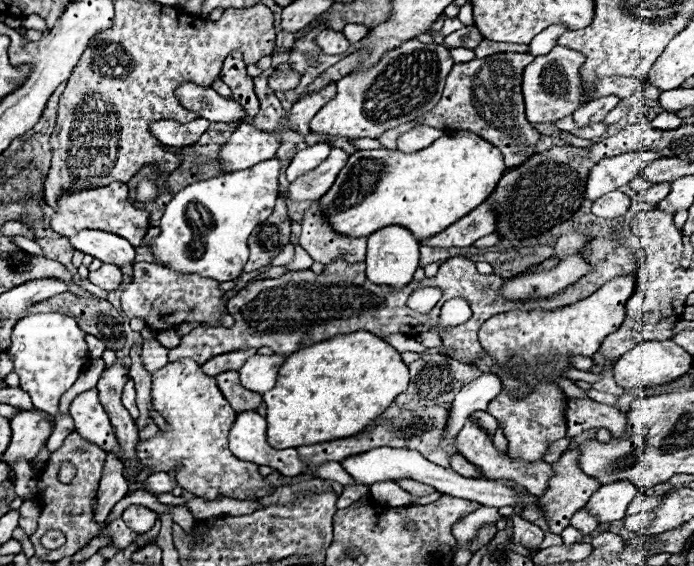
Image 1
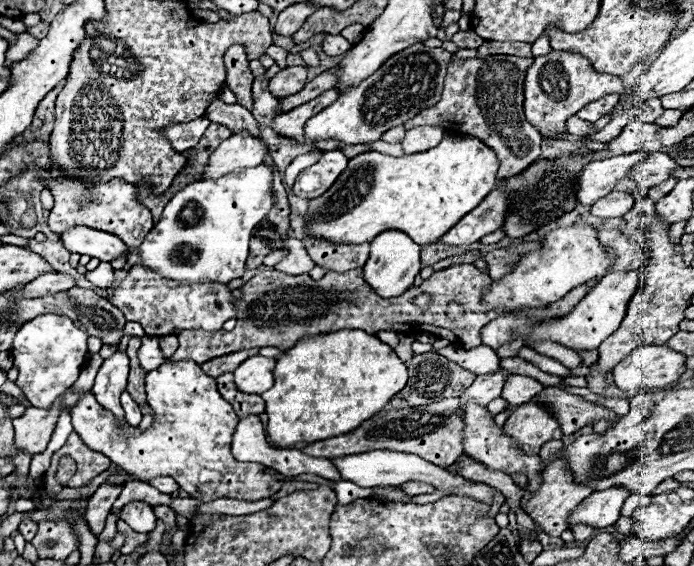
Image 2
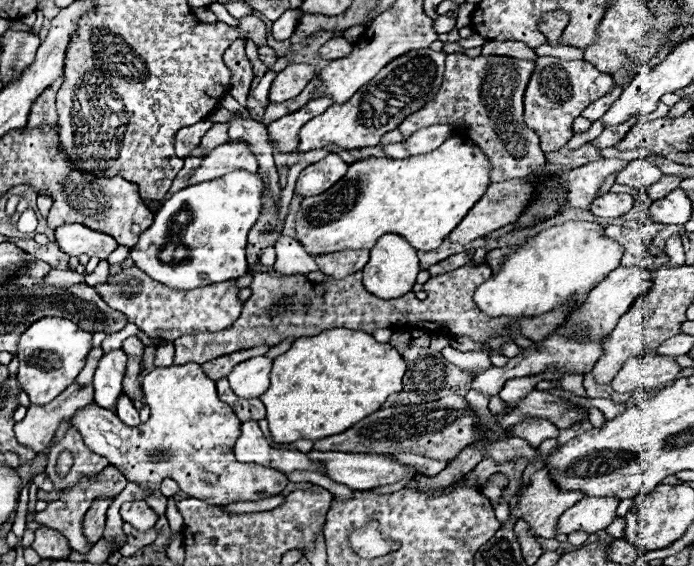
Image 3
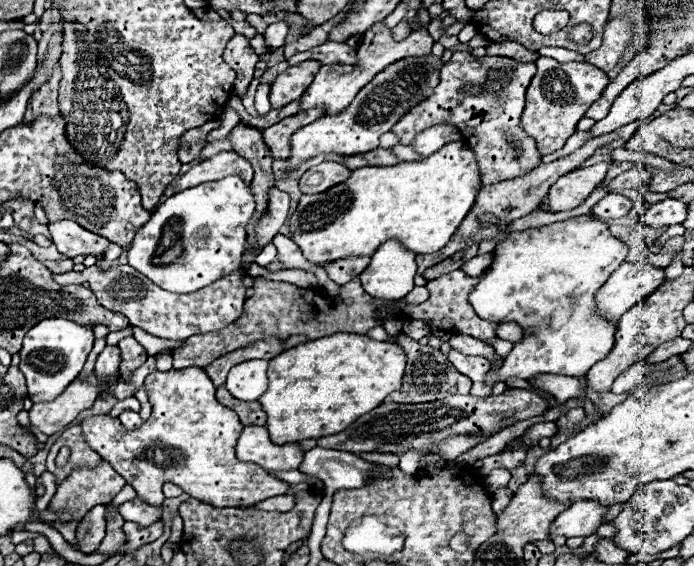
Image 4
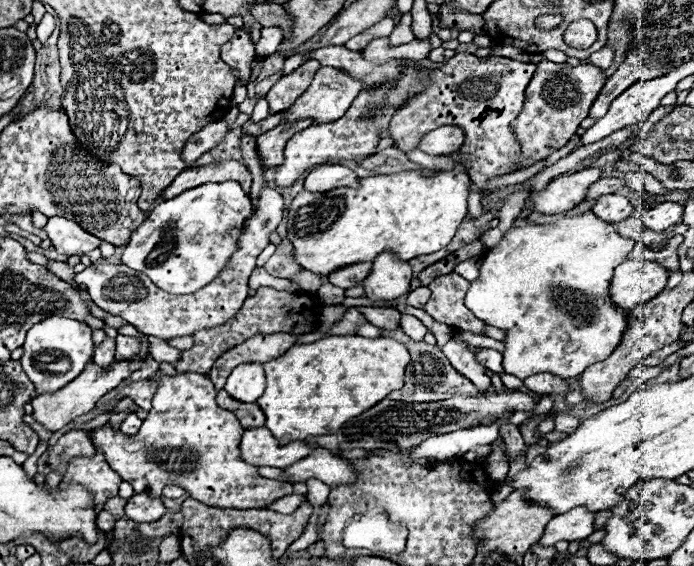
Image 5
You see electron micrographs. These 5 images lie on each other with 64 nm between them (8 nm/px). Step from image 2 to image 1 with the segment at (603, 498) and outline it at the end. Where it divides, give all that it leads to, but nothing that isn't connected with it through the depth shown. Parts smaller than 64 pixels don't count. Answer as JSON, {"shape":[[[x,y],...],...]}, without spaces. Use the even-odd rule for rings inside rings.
{"shape":[[[626,480],[612,482],[606,486],[600,486],[600,490],[592,494],[592,500],[588,500],[584,508],[592,516],[596,516],[600,524],[614,522],[624,518],[624,512],[636,494],[638,490],[632,486],[632,482],[626,482]]]}

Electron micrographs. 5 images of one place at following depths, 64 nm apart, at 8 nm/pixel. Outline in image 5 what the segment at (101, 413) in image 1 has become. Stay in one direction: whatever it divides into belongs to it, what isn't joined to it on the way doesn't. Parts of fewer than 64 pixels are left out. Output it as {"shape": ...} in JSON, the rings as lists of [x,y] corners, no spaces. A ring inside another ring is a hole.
{"shape":[[[184,372],[178,376],[162,376],[152,398],[152,410],[136,436],[124,436],[112,428],[96,428],[92,430],[92,442],[104,452],[108,464],[122,476],[122,480],[132,484],[136,494],[150,492],[154,498],[160,498],[162,488],[174,484],[184,488],[192,498],[216,508],[264,508],[294,494],[292,484],[262,478],[252,464],[244,464],[244,460],[240,460],[240,436],[244,434],[244,428],[232,412],[216,406],[214,398],[214,384],[202,374]]]}

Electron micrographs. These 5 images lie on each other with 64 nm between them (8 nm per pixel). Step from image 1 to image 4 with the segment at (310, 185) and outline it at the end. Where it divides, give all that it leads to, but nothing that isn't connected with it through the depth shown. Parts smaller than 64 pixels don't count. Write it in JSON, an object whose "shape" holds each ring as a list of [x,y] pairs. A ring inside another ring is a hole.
{"shape":[[[322,162],[314,168],[310,168],[302,178],[300,178],[300,190],[302,194],[318,194],[326,192],[328,188],[342,184],[352,176],[352,170],[346,168],[344,164],[338,162]]]}

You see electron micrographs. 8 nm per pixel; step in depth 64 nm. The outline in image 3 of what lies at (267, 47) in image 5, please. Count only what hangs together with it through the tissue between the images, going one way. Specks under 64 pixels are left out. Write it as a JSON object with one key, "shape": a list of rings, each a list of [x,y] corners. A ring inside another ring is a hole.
{"shape":[[[288,10],[284,12],[270,28],[270,36],[276,40],[276,42],[282,42],[282,40],[288,40],[296,28],[296,16],[302,16],[302,10]]]}

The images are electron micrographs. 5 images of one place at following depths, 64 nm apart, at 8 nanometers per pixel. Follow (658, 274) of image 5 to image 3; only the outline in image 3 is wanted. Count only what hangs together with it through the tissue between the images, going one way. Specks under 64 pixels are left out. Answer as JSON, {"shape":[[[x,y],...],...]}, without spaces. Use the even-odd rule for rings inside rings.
{"shape":[[[618,266],[612,270],[590,294],[586,304],[570,318],[572,324],[584,326],[588,336],[598,338],[602,334],[610,334],[618,322],[618,318],[632,308],[632,304],[652,286],[652,270],[640,268],[640,266]]]}

